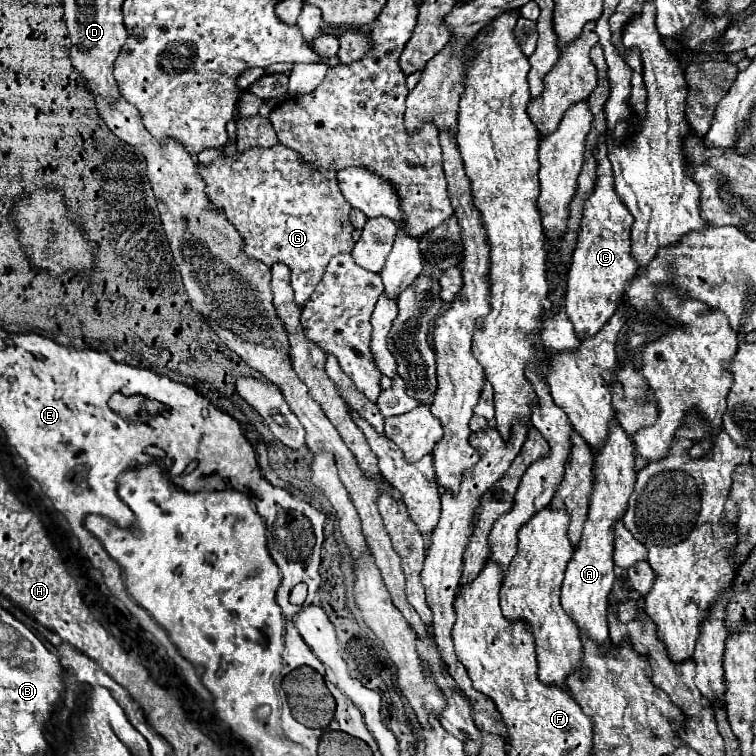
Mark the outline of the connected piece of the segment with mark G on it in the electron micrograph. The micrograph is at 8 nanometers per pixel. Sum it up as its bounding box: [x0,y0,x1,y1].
[197,145,355,307]

